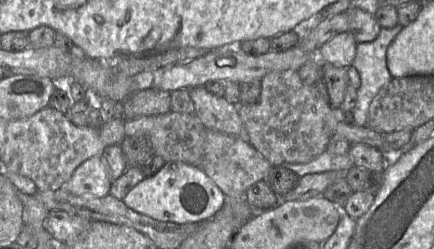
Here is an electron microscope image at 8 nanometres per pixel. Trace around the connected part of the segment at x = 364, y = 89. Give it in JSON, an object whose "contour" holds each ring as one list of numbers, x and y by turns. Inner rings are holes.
{"contour":[[397,24,392,28,381,28,372,42,358,43,352,66,359,72,361,86,357,89,357,102,351,111,351,122,357,126,366,126,370,104,379,90,389,83,390,74,386,53,388,46,404,27]]}

